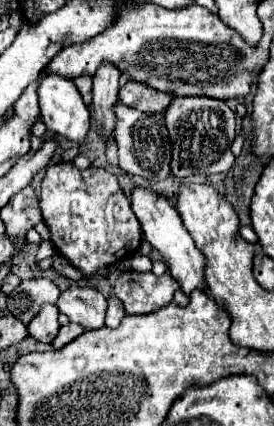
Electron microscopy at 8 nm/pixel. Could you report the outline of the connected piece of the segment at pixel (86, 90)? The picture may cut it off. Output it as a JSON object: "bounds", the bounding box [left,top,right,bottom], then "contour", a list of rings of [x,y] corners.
{"bounds":[74,76,92,106],"contour":[[[82,76],[82,78],[76,78],[74,84],[80,90],[80,94],[84,98],[84,104],[90,106],[90,102],[92,102],[92,78],[90,76]]]}

